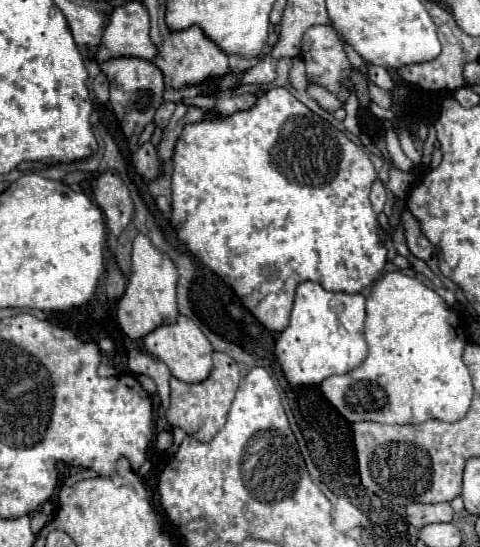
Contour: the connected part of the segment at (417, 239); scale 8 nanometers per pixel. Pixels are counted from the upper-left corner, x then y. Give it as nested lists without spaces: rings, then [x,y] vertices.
[[[405,210],[405,212],[403,212],[401,220],[403,220],[405,240],[407,240],[409,252],[411,252],[415,258],[419,258],[419,260],[425,260],[425,262],[427,262],[427,260],[431,258],[431,254],[433,254],[433,244],[431,244],[431,242],[421,234],[419,224],[417,224],[417,220],[409,214],[409,210]]]

